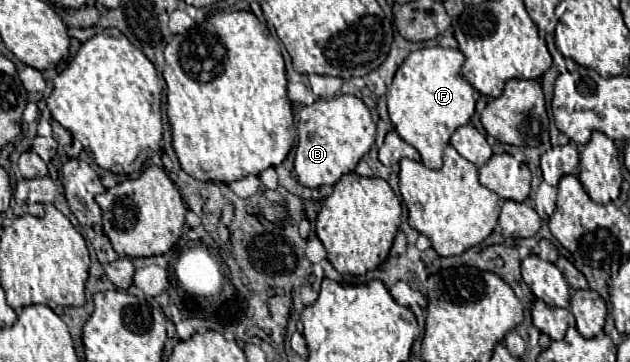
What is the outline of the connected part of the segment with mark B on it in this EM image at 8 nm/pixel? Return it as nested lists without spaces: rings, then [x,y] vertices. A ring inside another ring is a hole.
[[[355,95],[319,99],[309,106],[292,102],[292,107],[298,132],[294,171],[303,187],[317,189],[321,185],[335,185],[341,175],[355,171],[359,159],[369,153],[375,143],[375,123],[371,113]]]

